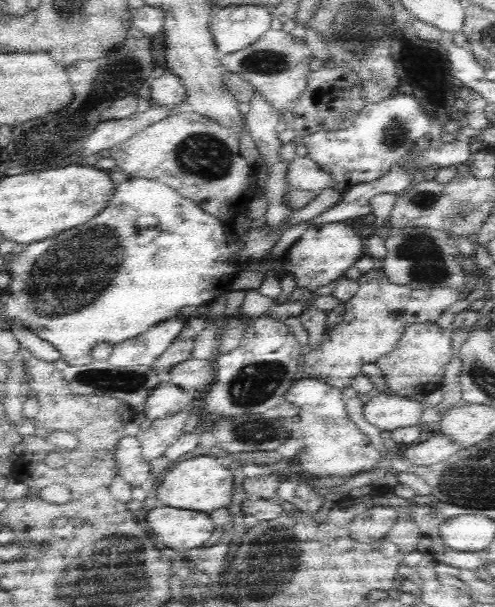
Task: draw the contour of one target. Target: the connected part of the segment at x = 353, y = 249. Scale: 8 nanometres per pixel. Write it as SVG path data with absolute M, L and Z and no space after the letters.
M345 222L324 224L312 227L298 240L283 257L280 267L287 273L292 273L298 282L297 287L307 288L315 292L320 286L337 281L344 272L358 263L360 258L367 255L365 233L346 226Z

